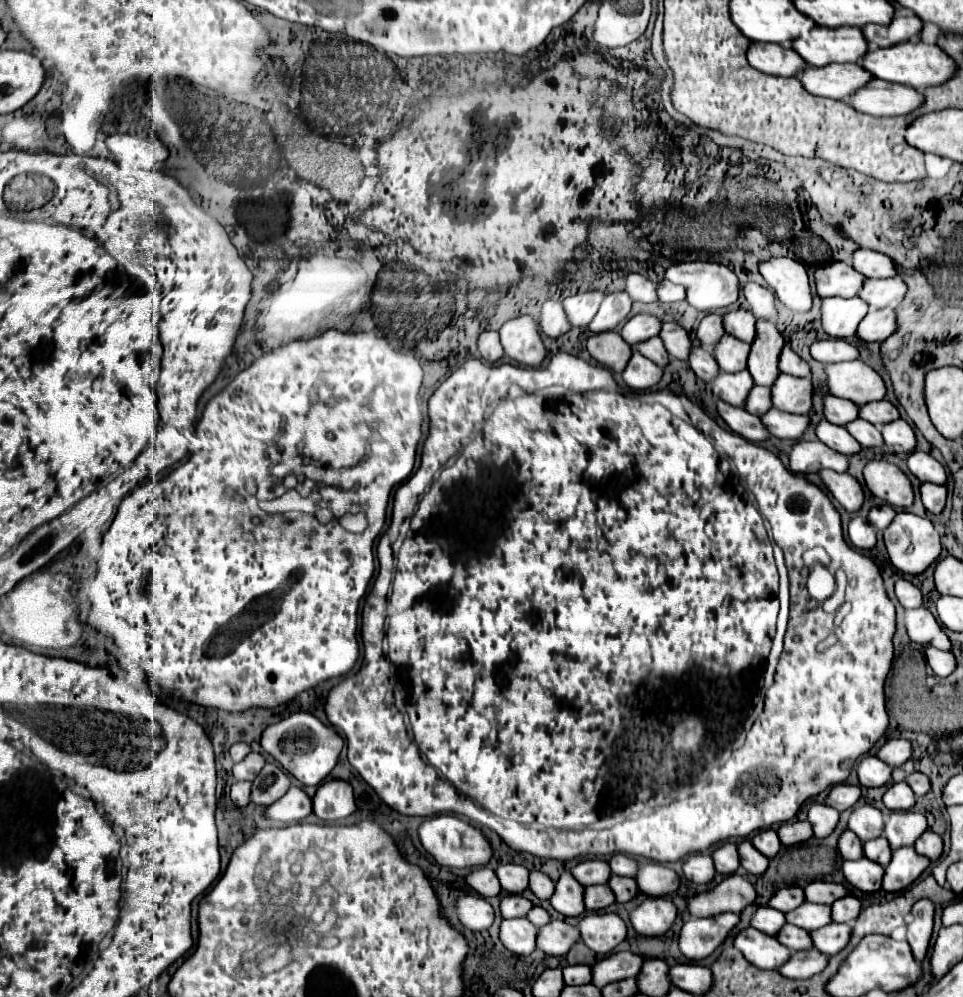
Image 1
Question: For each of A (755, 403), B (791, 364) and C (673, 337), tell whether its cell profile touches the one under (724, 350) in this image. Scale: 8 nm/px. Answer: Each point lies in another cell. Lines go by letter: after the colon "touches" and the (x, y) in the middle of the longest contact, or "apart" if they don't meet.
A: apart
B: apart
C: apart

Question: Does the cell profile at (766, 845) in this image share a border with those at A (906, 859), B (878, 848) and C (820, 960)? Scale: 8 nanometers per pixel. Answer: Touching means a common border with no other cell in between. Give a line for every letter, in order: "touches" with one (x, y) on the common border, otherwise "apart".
A: apart
B: apart
C: apart

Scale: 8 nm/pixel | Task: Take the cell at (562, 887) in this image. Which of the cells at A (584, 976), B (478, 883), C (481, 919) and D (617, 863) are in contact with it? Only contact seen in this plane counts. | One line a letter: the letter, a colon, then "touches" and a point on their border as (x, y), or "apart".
A: apart
B: apart
C: apart
D: apart

